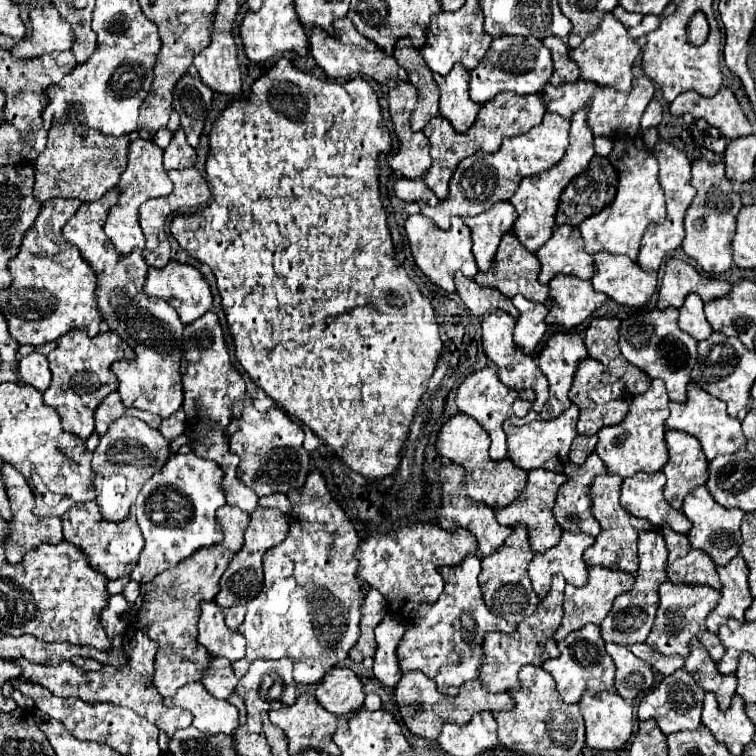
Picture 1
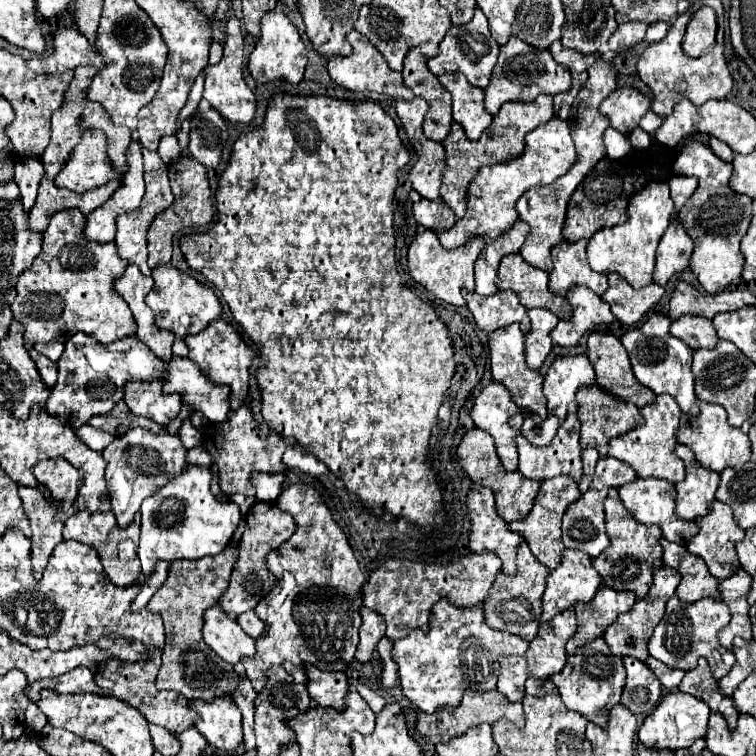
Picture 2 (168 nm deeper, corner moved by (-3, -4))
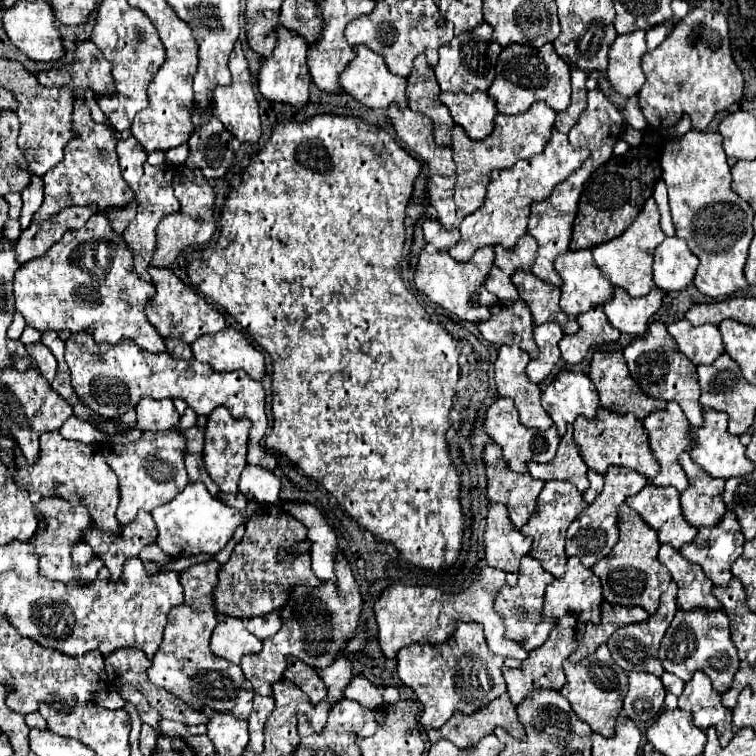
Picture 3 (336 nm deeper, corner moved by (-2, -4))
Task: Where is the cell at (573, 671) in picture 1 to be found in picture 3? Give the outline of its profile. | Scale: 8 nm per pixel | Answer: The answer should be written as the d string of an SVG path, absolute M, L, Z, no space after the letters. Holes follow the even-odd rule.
M601 644L597 648L597 652L585 656L577 664L565 660L563 670L565 670L565 676L567 676L567 684L559 692L569 700L571 710L577 714L577 718L587 722L593 728L593 732L599 732L605 738L609 738L613 734L615 718L621 712L621 704L623 704L625 690L627 690L625 670L615 664L615 660L609 654L607 644Z

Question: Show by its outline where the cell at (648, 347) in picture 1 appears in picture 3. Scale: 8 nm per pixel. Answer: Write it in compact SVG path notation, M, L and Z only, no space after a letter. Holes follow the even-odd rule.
M651 322L643 336L637 336L627 344L627 348L623 350L623 356L627 360L633 380L639 384L639 388L645 394L667 402L669 400L677 402L685 412L687 420L691 422L691 426L701 426L703 422L703 410L699 404L701 390L699 390L695 366L693 362L689 362L689 358L685 358L685 354L681 354L681 350L677 350L677 342L667 332L663 322Z

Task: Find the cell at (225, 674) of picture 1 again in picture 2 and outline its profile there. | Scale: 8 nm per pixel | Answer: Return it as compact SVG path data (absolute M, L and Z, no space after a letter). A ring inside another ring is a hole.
M240 678L240 684L238 684L238 690L234 692L234 698L232 698L240 712L242 712L242 718L244 718L244 746L246 746L246 752L254 750L256 748L256 740L254 740L254 700L256 700L256 690L252 688L250 680L248 678Z

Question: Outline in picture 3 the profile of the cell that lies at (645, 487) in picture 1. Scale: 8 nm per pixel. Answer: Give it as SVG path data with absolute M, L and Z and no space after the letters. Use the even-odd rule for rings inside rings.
M647 484L639 494L629 496L627 504L657 532L661 544L669 544L679 550L697 536L697 528L685 522L679 492L673 488Z

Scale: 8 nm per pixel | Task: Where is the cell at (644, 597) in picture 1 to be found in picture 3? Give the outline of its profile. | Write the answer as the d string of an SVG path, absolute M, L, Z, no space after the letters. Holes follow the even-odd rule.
M669 584L669 588L665 590L665 594L661 594L659 600L659 608L655 614L651 614L651 618L647 618L645 622L637 622L637 624L629 624L629 626L621 626L619 630L613 632L613 636L609 638L607 646L611 650L613 660L623 668L623 670L637 670L637 672L651 672L655 676L663 674L663 666L657 658L657 650L659 650L659 642L665 634L665 630L669 628L673 616L677 612L677 584Z

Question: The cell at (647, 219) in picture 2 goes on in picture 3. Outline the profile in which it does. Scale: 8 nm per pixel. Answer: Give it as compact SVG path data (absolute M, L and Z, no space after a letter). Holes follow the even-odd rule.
M649 198L641 210L641 214L631 222L631 226L619 236L609 242L603 242L599 246L593 246L591 254L595 264L599 266L601 274L613 284L625 288L633 298L641 298L649 294L651 288L655 288L651 264L653 264L653 250L657 244L661 244L665 238L663 230L659 228L659 210L653 198Z

